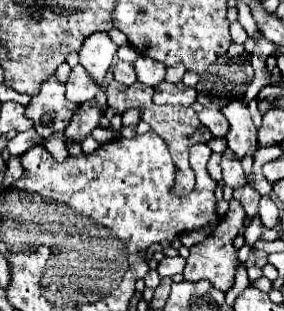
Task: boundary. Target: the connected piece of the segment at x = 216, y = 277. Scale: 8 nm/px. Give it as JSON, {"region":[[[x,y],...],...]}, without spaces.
{"region":[[[230,200],[230,210],[228,214],[220,220],[218,230],[214,230],[214,234],[210,234],[204,242],[194,244],[190,248],[190,256],[186,258],[186,268],[184,268],[184,280],[190,282],[198,282],[198,280],[210,280],[214,288],[226,292],[228,288],[232,288],[234,284],[234,276],[236,276],[236,268],[238,268],[238,260],[236,260],[236,250],[232,246],[234,238],[238,236],[240,228],[244,226],[246,220],[246,212],[242,208],[242,204],[238,200]]]}

